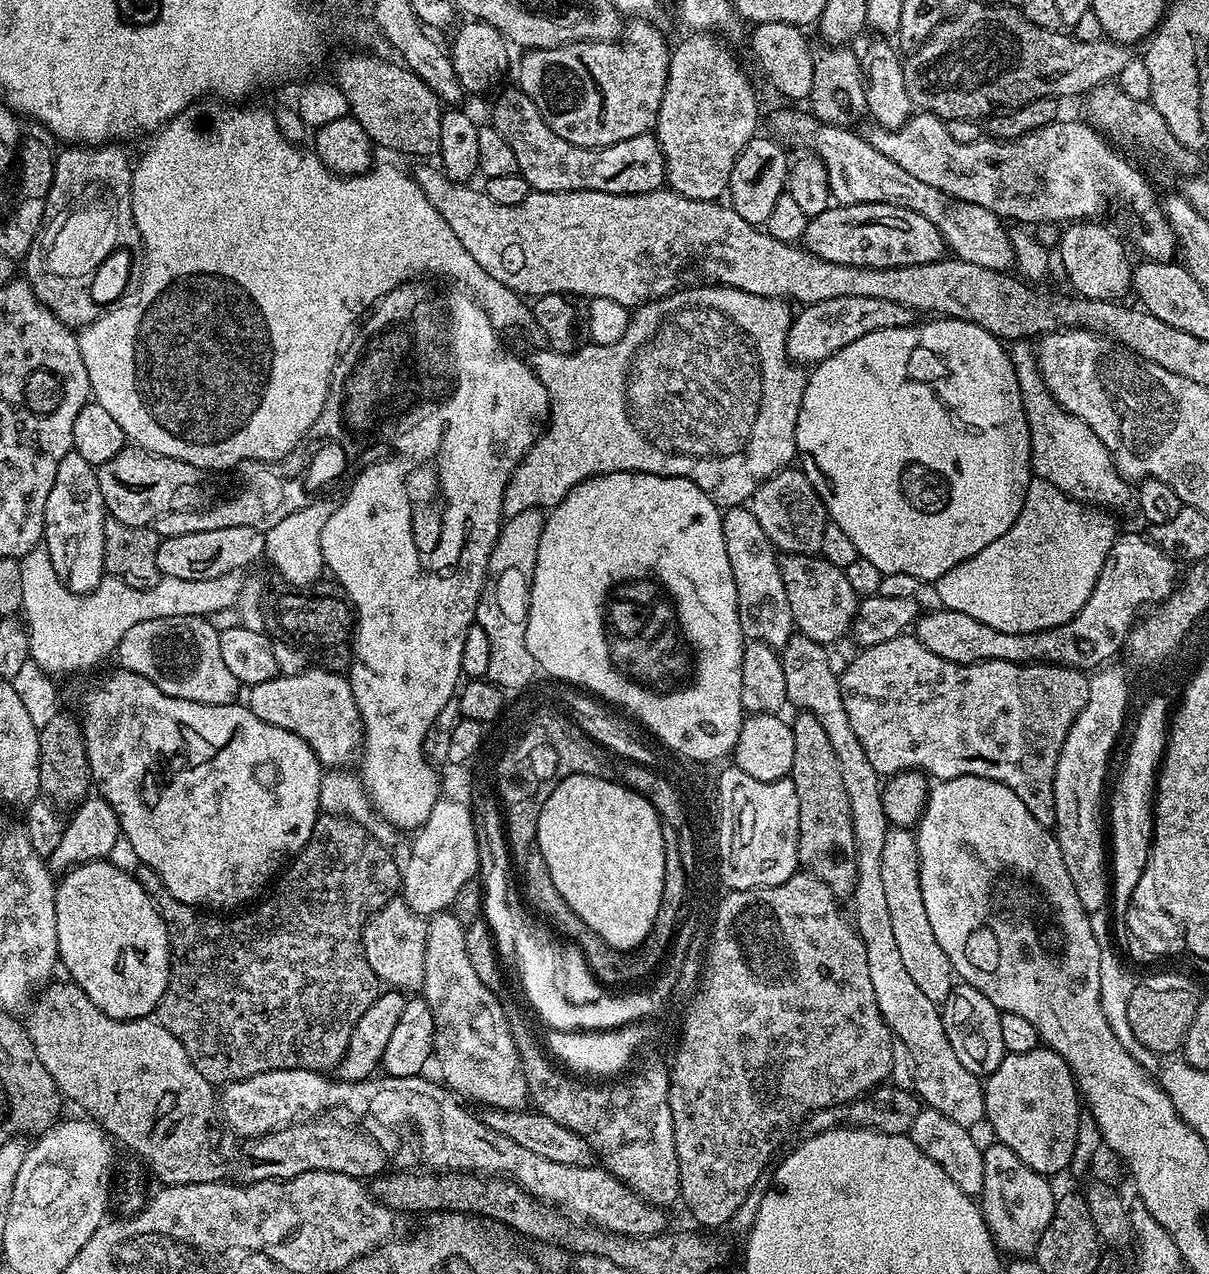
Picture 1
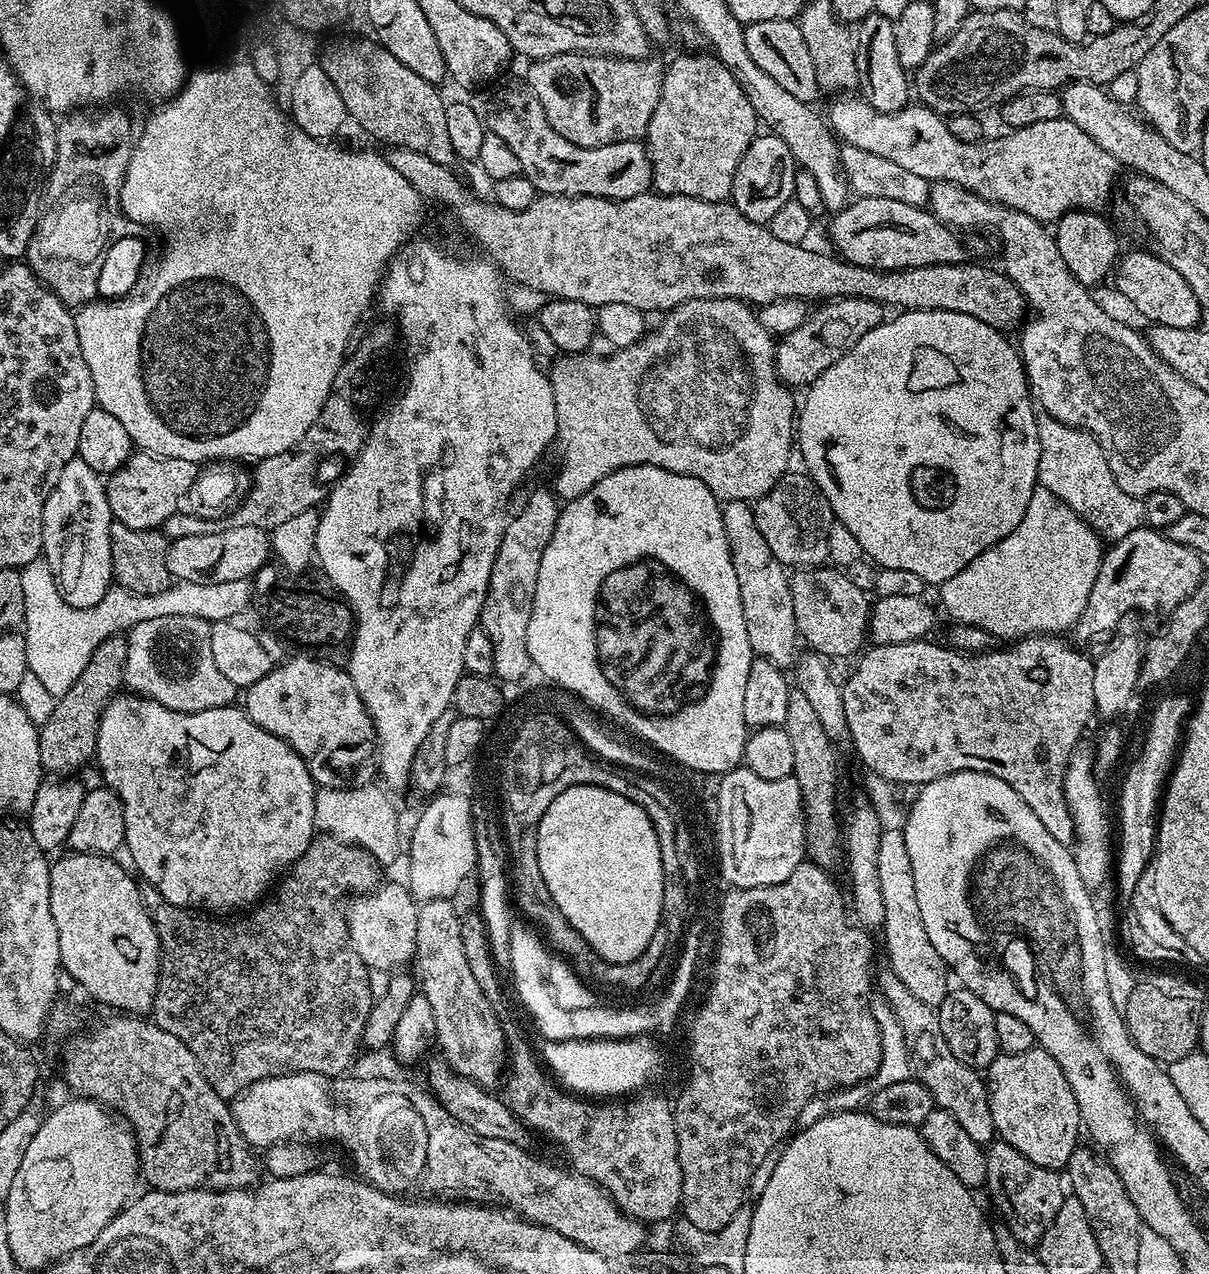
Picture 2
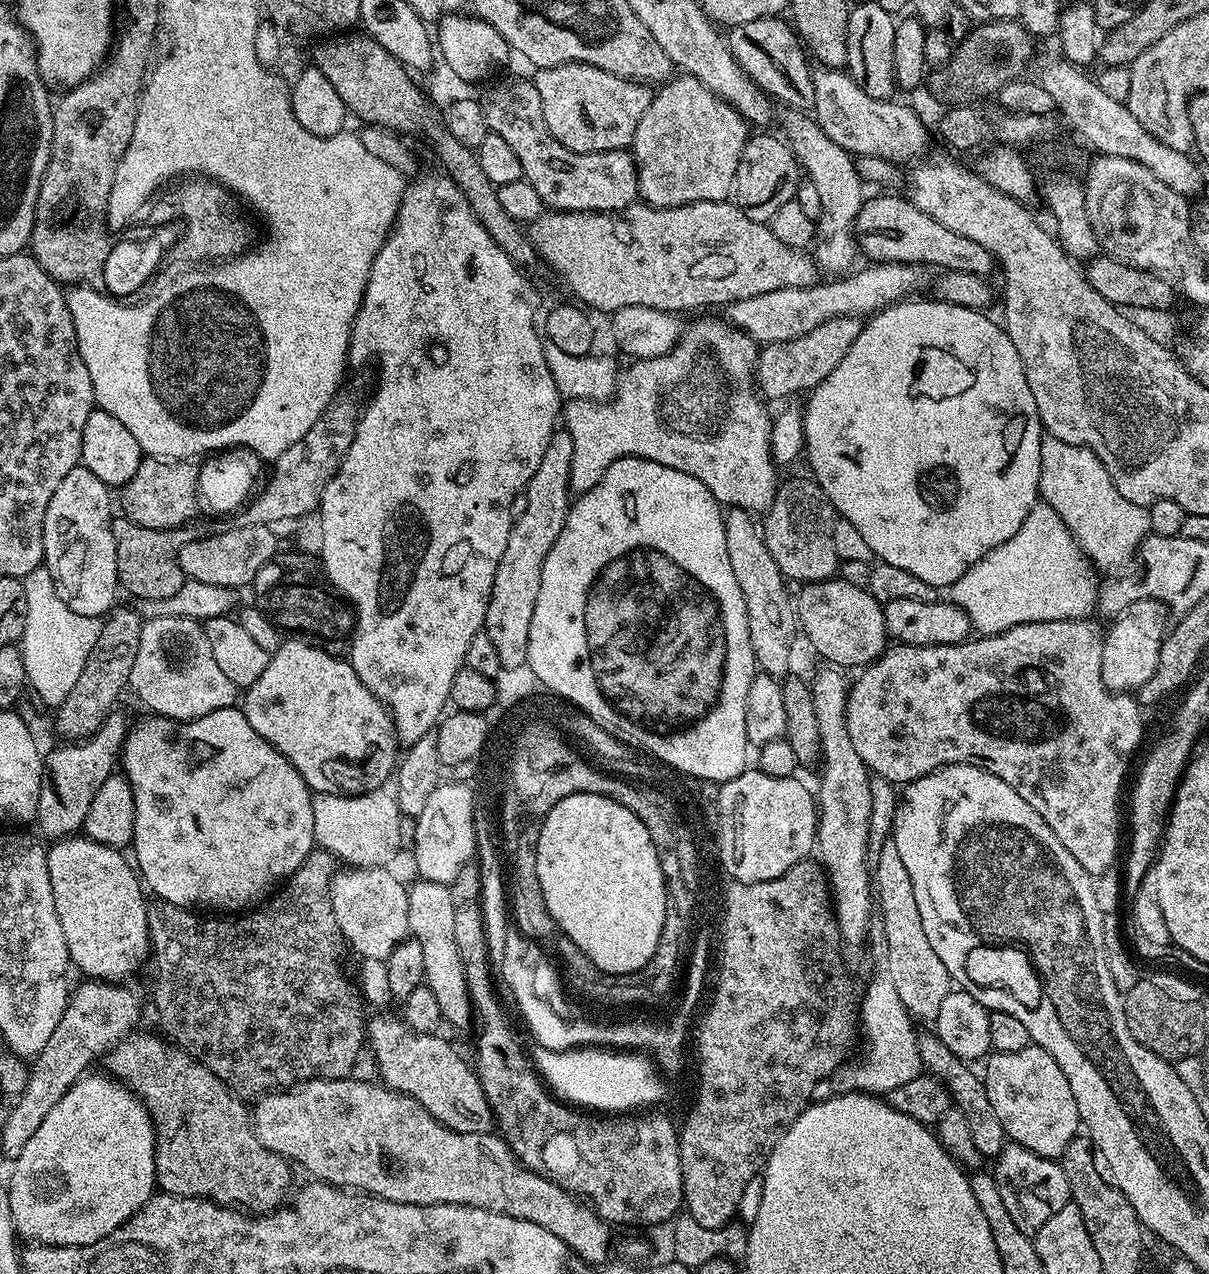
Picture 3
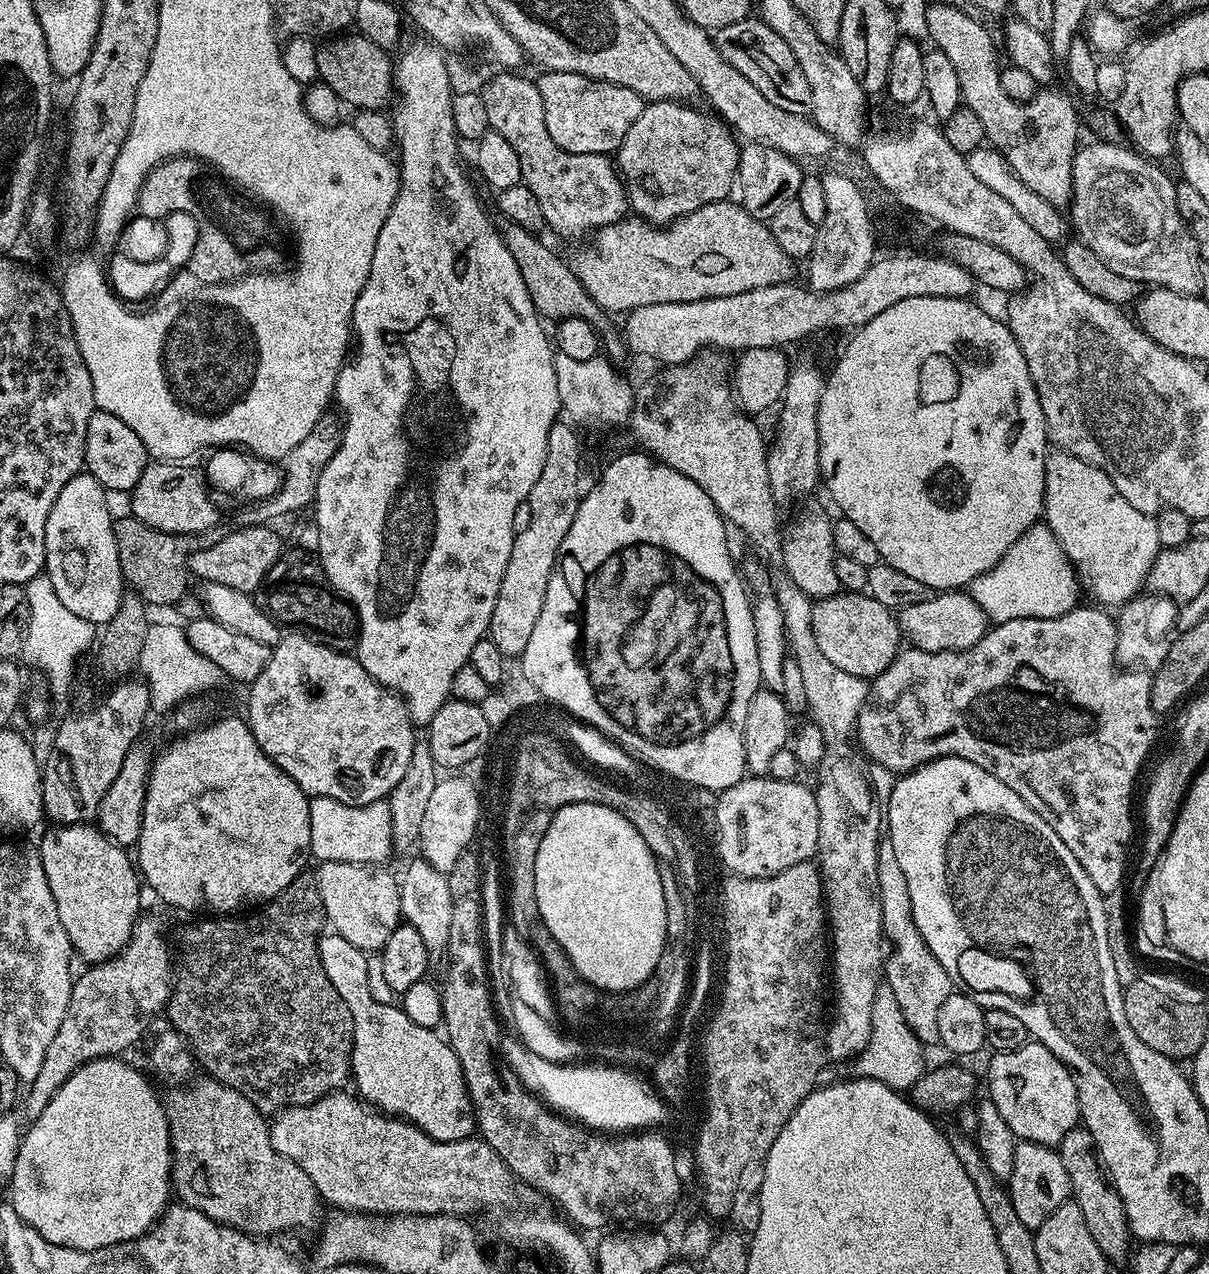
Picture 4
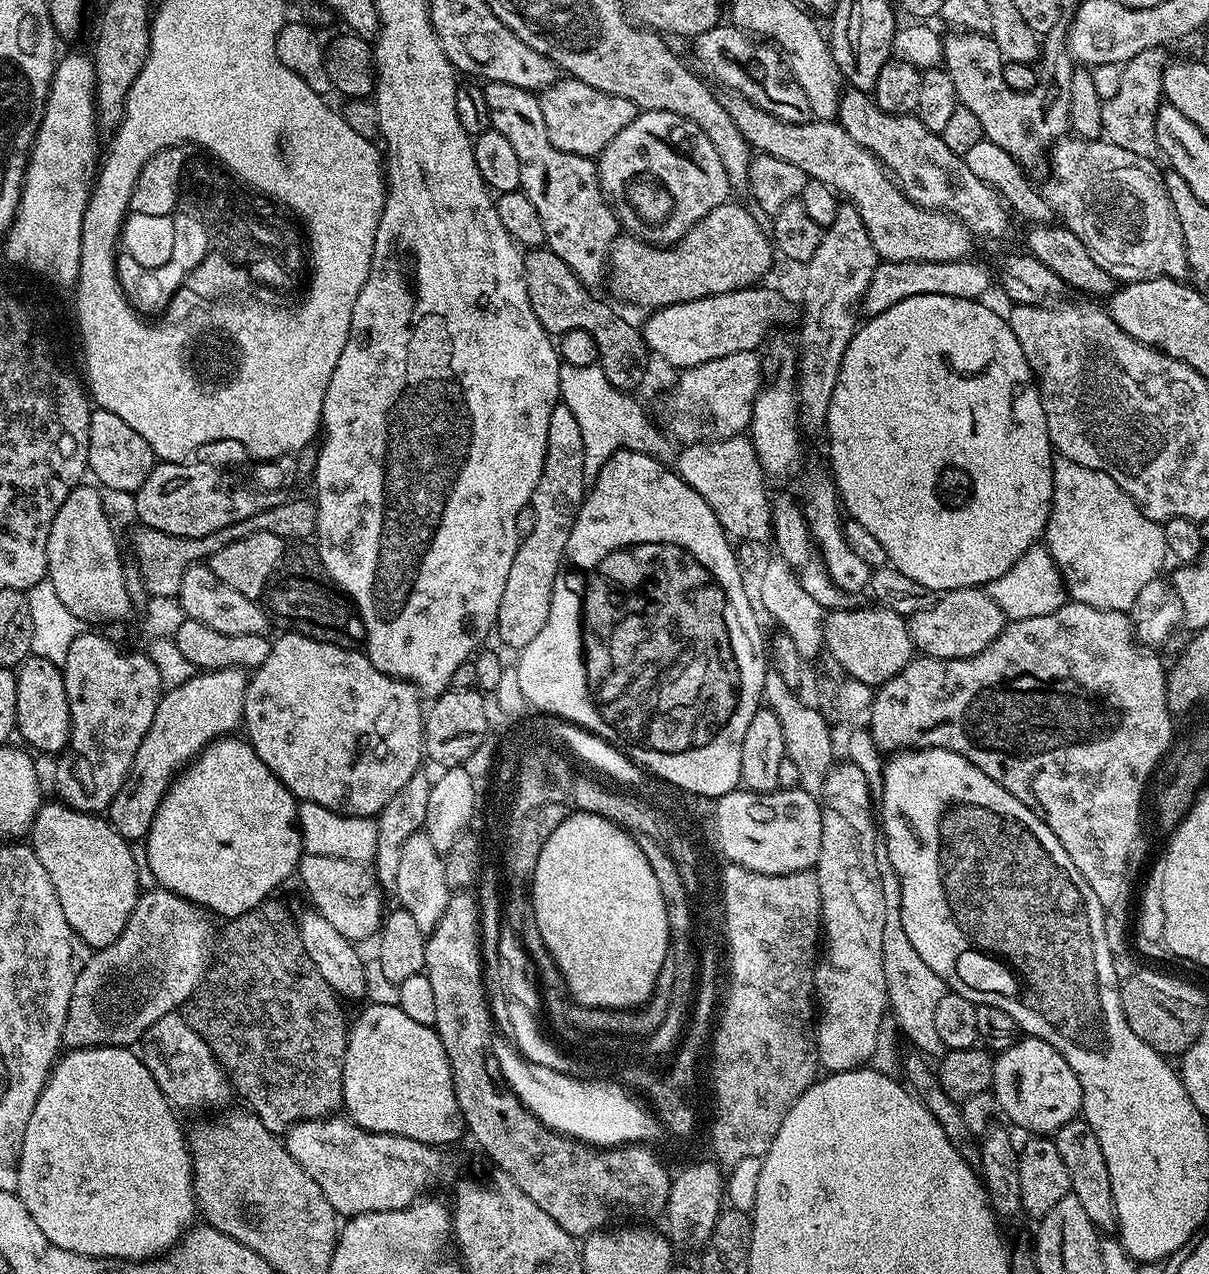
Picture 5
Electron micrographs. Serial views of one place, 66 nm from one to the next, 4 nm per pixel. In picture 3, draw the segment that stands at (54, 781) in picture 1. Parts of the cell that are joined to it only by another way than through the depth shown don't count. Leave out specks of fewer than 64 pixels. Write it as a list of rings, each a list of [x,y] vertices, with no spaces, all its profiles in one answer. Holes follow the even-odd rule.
[[[117,605],[101,623],[98,640],[87,658],[86,665],[82,668],[81,677],[74,682],[70,694],[64,703],[56,709],[54,726],[57,732],[68,742],[75,742],[92,736],[100,728],[105,718],[111,715],[112,706],[115,704],[123,688],[129,685],[132,666],[138,652],[140,632],[143,623],[141,613]]]

